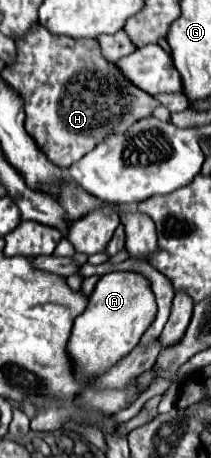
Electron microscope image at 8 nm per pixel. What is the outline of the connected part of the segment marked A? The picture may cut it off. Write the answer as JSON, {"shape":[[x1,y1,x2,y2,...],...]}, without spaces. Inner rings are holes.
{"shape":[[113,271,103,275,89,297,87,309,75,319,73,333,67,345,77,379,91,381,113,367,139,343,141,335,147,331,155,315,157,303,147,277,135,271]]}

